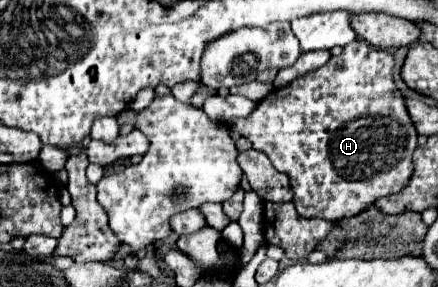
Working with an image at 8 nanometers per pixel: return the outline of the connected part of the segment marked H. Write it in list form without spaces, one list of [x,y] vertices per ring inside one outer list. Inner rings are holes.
[[[351,41],[339,57],[331,57],[321,69],[295,79],[291,85],[273,89],[257,103],[257,109],[245,119],[229,121],[229,127],[263,151],[277,171],[291,179],[293,205],[301,217],[319,217],[337,221],[353,217],[371,205],[377,197],[399,193],[411,173],[411,155],[417,147],[417,131],[407,115],[403,95],[393,83],[395,59],[389,51],[371,47],[363,41]]]

